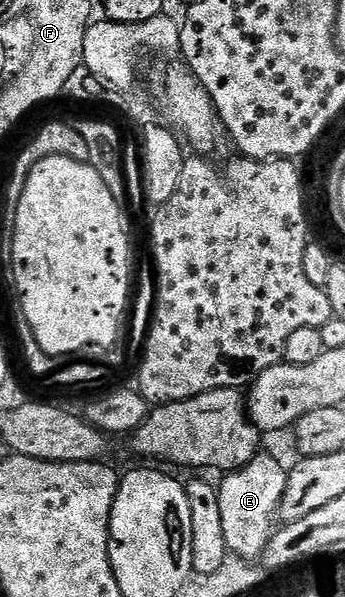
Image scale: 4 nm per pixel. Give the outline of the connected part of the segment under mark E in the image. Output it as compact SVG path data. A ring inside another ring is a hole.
M260 452L248 465L229 471L218 486L220 516L224 520L224 540L231 555L261 559L265 546L276 530L275 518L284 496L288 470L270 454Z

